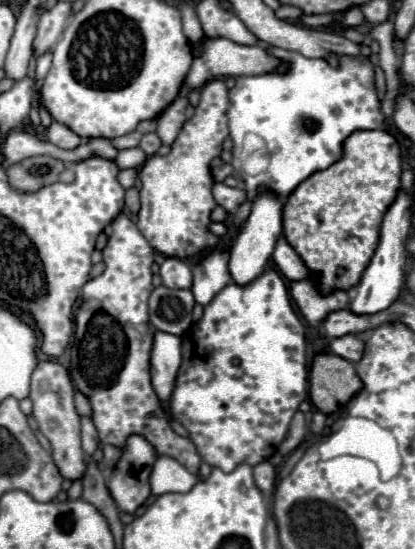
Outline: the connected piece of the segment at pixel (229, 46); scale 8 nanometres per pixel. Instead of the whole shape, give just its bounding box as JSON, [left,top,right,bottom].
[185,38,289,90]

